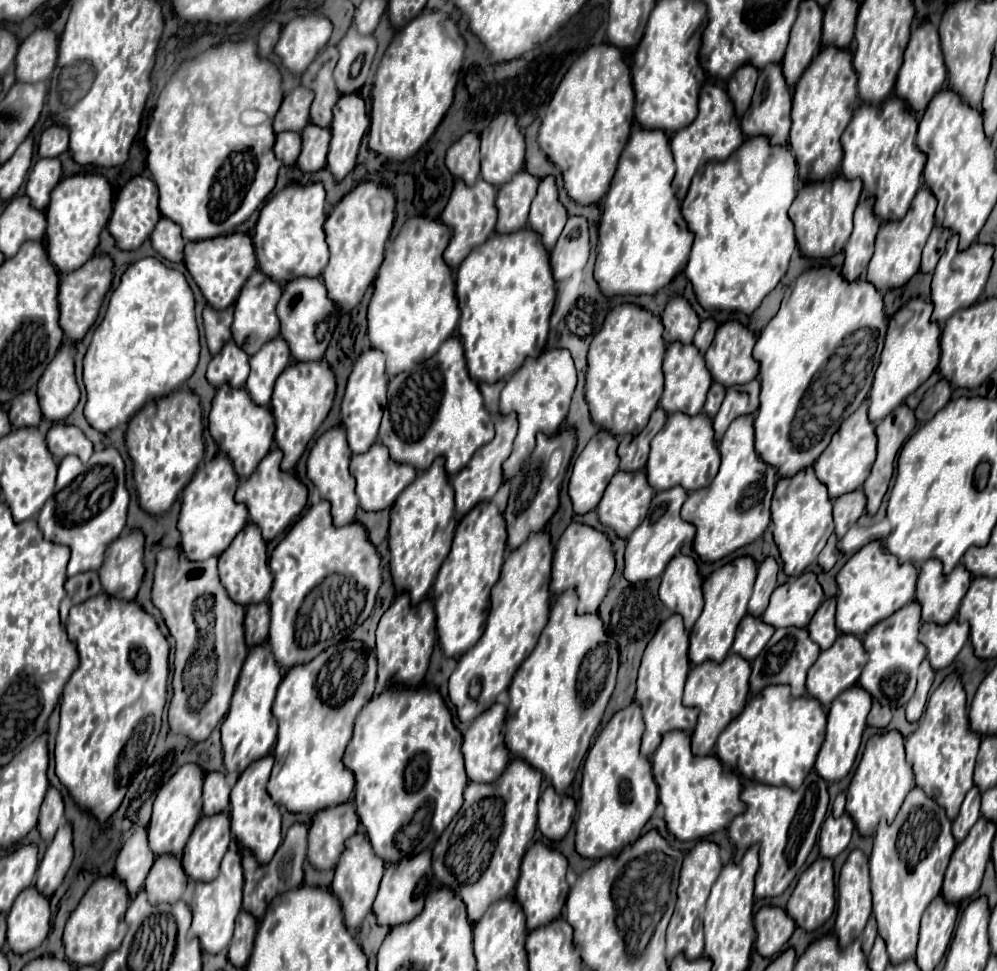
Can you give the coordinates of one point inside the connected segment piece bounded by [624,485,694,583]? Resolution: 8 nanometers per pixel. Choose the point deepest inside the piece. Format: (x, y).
(660, 536)

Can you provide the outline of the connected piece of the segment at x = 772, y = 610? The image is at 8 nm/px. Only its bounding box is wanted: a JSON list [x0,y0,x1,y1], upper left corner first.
[762,571,824,627]

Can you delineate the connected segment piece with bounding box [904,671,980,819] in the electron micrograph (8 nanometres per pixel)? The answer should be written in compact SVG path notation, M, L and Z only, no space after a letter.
M954 671L938 685L934 693L928 697L928 705L924 715L918 721L916 731L912 731L904 739L906 759L914 769L916 785L932 797L940 807L946 809L950 819L956 817L964 795L974 785L972 773L978 755L980 735L972 733L968 725L968 711L966 711L966 691L962 687L960 675Z

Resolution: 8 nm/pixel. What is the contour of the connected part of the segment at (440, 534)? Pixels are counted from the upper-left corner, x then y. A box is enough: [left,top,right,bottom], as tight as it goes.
[390,457,454,599]

